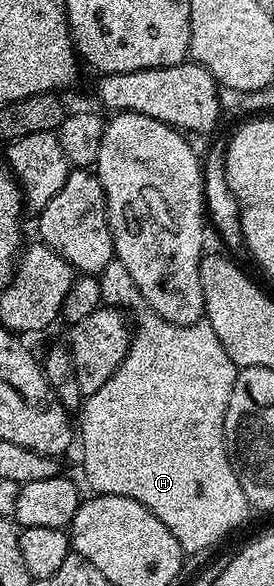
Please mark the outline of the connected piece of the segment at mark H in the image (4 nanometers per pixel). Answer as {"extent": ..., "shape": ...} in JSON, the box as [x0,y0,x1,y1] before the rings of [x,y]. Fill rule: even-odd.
{"extent":[77,259,249,553],"shape":[[[111,259],[105,265],[99,274],[99,284],[104,304],[127,313],[135,311],[135,319],[133,315],[131,344],[119,368],[97,393],[84,398],[78,412],[77,435],[83,438],[83,475],[94,494],[120,495],[145,505],[177,537],[184,553],[203,551],[221,542],[234,527],[241,526],[249,512],[245,489],[237,481],[223,442],[223,418],[229,393],[233,393],[235,362],[225,353],[221,341],[217,341],[217,333],[213,333],[206,321],[173,325],[152,311],[119,259]]]}

